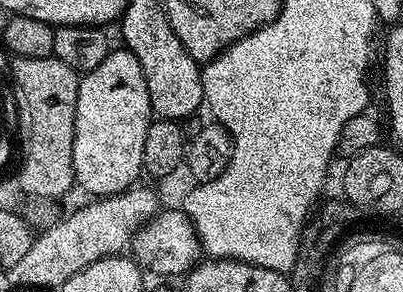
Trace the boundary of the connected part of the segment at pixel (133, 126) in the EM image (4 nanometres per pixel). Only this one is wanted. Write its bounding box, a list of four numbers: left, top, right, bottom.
[72,48,152,198]

